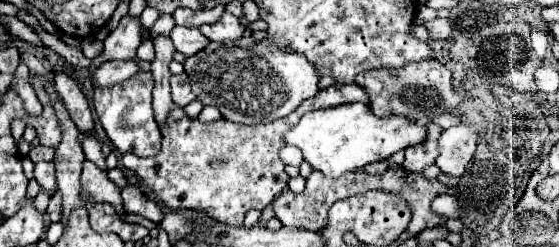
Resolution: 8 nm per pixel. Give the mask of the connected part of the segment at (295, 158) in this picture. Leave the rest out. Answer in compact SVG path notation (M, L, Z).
M285 145L281 149L281 159L285 165L301 165L303 163L303 155L301 155L301 149L295 147L295 145Z

